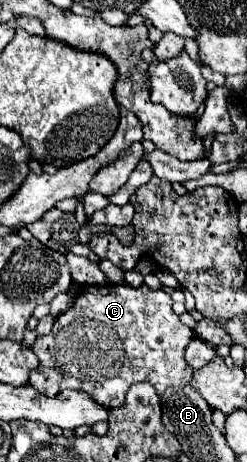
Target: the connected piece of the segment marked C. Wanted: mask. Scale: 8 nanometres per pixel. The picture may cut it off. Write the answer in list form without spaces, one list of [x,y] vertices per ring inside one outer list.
[[[127,282],[83,288],[77,294],[73,306],[55,320],[53,330],[47,336],[39,336],[31,346],[31,350],[39,358],[39,372],[31,374],[31,384],[39,392],[49,396],[55,396],[57,392],[63,392],[67,388],[83,390],[107,408],[119,408],[119,404],[123,404],[125,400],[127,388],[135,384],[135,380],[147,380],[155,386],[159,396],[169,386],[189,384],[193,370],[183,360],[183,352],[193,334],[189,326],[181,324],[171,304],[173,300],[167,292],[153,290],[145,282],[139,288],[133,288]]]

